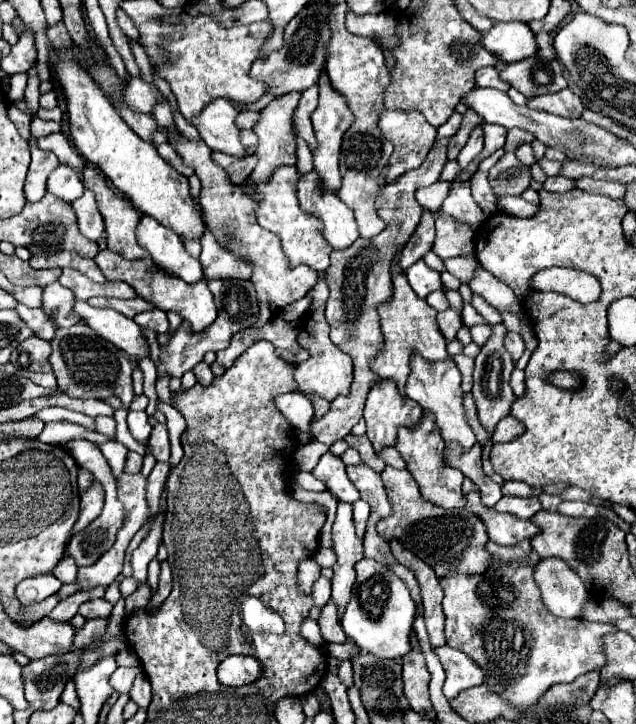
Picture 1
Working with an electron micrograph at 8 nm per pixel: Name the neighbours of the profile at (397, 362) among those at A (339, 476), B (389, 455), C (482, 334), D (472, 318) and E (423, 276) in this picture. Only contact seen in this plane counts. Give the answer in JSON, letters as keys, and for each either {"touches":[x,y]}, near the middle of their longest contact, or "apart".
{"A":"apart","B":"apart","C":"apart","D":"apart","E":{"touches":[412,288]}}

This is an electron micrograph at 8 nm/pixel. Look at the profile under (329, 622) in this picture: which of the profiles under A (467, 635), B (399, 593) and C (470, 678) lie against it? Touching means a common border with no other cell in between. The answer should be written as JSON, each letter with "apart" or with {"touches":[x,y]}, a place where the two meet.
{"A":"apart","B":{"touches":[343,629]},"C":"apart"}

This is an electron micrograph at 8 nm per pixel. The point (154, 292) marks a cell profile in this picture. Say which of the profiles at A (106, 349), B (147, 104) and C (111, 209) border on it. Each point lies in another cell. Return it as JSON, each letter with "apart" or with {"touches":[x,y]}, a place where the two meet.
{"A":"apart","B":"apart","C":{"touches":[125,257]}}

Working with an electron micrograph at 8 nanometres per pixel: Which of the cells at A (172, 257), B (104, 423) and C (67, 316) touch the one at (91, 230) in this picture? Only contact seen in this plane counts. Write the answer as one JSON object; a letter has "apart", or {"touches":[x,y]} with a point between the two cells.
{"A":"apart","B":"apart","C":"apart"}

